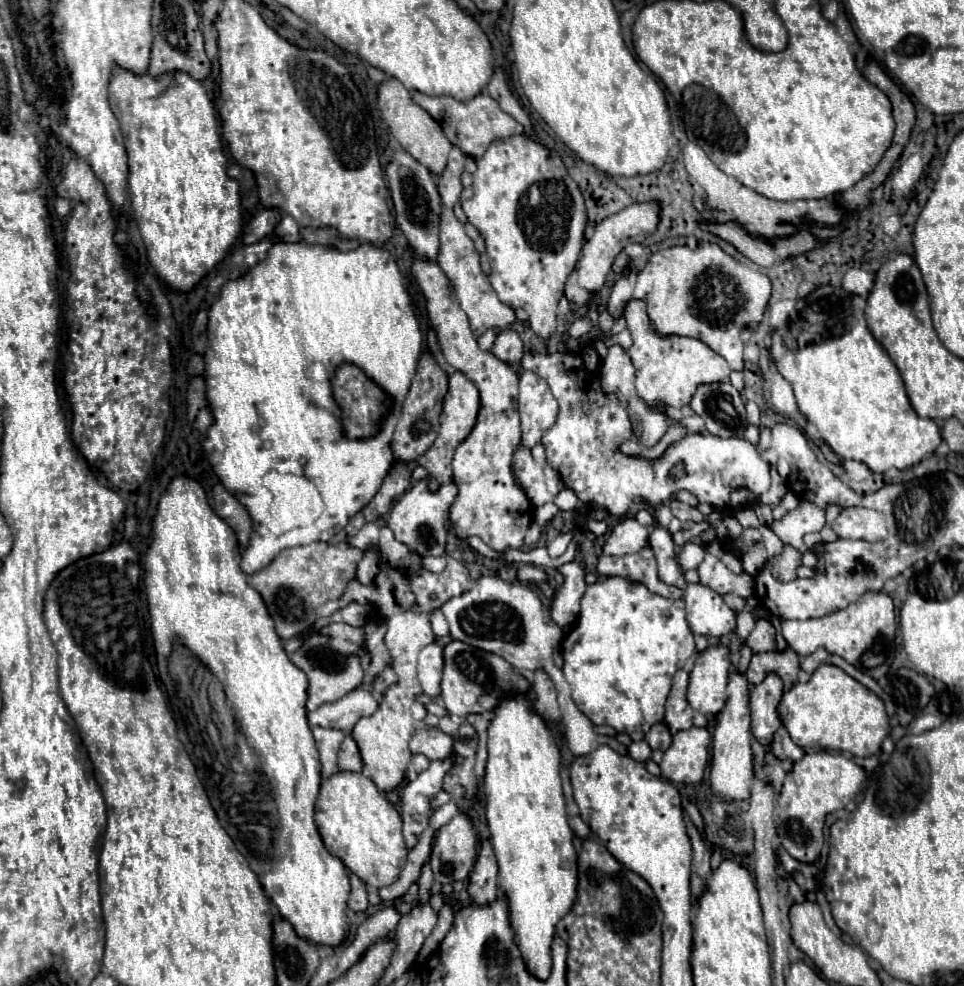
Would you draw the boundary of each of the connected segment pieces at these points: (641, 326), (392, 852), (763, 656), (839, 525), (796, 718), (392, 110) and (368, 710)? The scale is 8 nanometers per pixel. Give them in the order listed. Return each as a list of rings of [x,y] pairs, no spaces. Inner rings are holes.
[[[632,299],[624,311],[624,317],[632,333],[632,347],[628,349],[628,355],[638,369],[636,391],[644,401],[664,401],[668,407],[680,409],[688,405],[698,383],[728,381],[728,363],[718,353],[710,351],[710,347],[706,347],[702,339],[690,339],[682,335],[658,335],[658,331],[650,327],[650,317],[646,315],[646,301]]]
[[[334,773],[320,787],[314,819],[326,849],[342,859],[364,883],[380,889],[398,879],[408,857],[408,847],[402,837],[402,819],[378,793],[372,779],[362,773]]]
[[[786,647],[782,651],[772,649],[772,651],[764,651],[764,653],[754,653],[750,667],[746,671],[746,677],[752,685],[756,685],[768,673],[776,673],[784,681],[784,687],[788,689],[798,679],[798,671],[800,671],[798,663],[800,663],[800,657],[790,647]]]
[[[866,507],[844,509],[834,519],[834,531],[842,539],[862,539],[862,541],[882,541],[888,535],[884,515]]]
[[[820,665],[810,681],[796,683],[784,691],[778,715],[796,745],[804,749],[824,747],[846,751],[852,757],[879,754],[884,737],[890,733],[889,717],[882,699],[836,665]]]
[[[388,77],[384,83],[380,83],[378,109],[382,113],[384,123],[388,125],[390,133],[398,139],[402,149],[406,149],[414,159],[418,159],[422,165],[426,165],[432,173],[440,173],[446,167],[446,159],[448,159],[448,151],[450,151],[452,143],[446,139],[442,127],[430,117],[430,113],[412,101],[410,93],[402,87],[402,83],[398,83],[398,79]]]
[[[358,687],[350,693],[346,693],[342,699],[334,703],[326,703],[318,707],[316,711],[308,713],[310,727],[330,727],[330,729],[342,729],[350,731],[360,717],[372,715],[378,709],[376,699],[372,693],[364,687]]]

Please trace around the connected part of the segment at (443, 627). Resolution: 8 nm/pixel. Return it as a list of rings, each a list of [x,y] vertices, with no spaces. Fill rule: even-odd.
[[[440,609],[432,611],[430,613],[430,625],[432,625],[432,631],[436,637],[448,637],[450,631],[448,631],[448,623],[446,623],[446,617],[442,615]]]

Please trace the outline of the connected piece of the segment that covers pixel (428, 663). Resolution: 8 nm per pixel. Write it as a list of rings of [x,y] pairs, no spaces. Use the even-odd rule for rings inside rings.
[[[430,643],[422,647],[418,655],[418,679],[422,683],[422,691],[436,699],[440,695],[440,679],[442,679],[442,647]]]

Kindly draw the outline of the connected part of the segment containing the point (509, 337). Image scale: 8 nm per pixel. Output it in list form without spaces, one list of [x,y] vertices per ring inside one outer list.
[[[506,329],[506,331],[500,331],[496,335],[496,341],[494,341],[494,349],[496,347],[502,347],[502,349],[512,349],[512,363],[518,363],[522,359],[522,339],[518,337],[516,331],[512,329]]]

